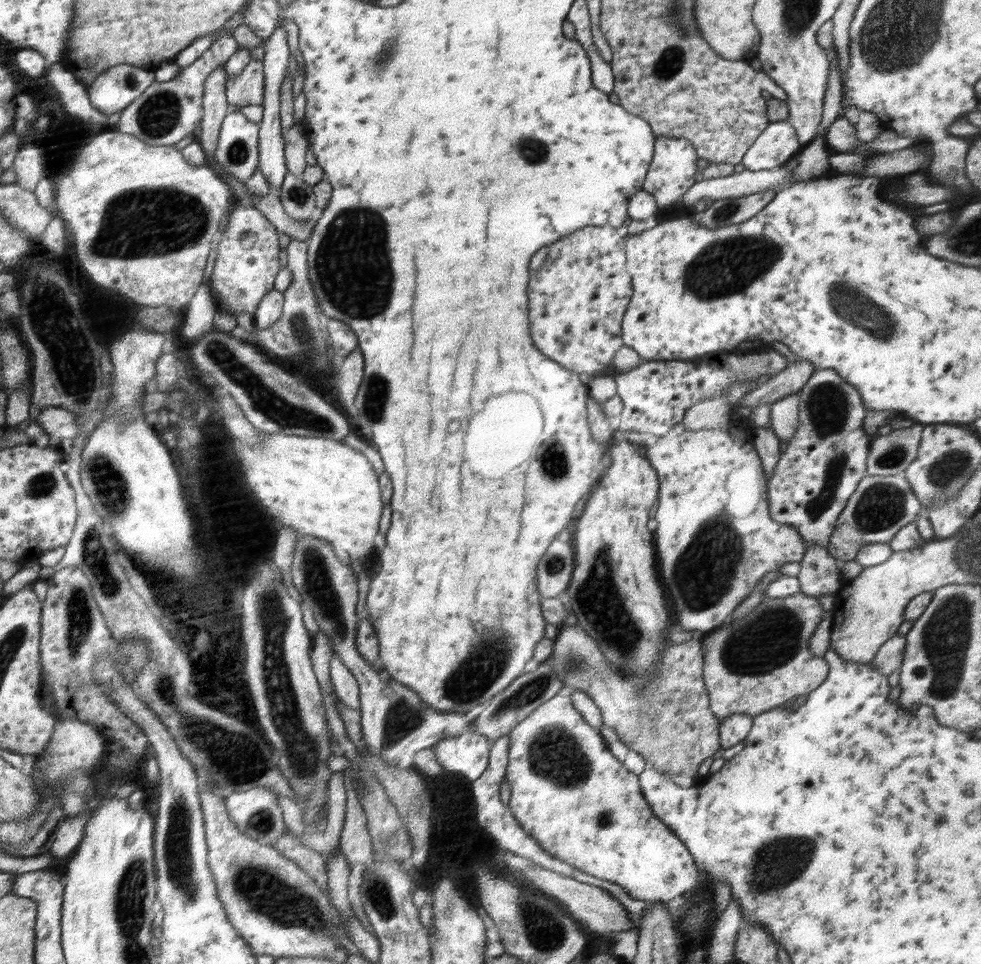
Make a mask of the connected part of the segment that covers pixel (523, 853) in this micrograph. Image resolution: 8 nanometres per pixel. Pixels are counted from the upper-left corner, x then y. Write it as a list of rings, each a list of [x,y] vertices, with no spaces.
[[[505,734],[504,736],[501,736],[498,743],[492,745],[491,754],[488,755],[488,766],[486,766],[486,770],[484,770],[475,781],[471,781],[472,796],[476,802],[476,822],[490,835],[490,837],[492,837],[498,852],[506,856],[514,854],[515,856],[530,859],[534,861],[534,863],[542,865],[542,868],[550,869],[550,871],[563,874],[564,876],[569,876],[578,882],[591,884],[602,890],[607,890],[613,898],[617,898],[619,902],[621,902],[622,906],[630,906],[632,902],[642,904],[642,901],[644,900],[636,900],[635,898],[632,898],[627,893],[627,890],[619,886],[619,884],[614,884],[608,880],[602,880],[591,874],[586,874],[578,869],[574,869],[570,864],[564,863],[564,861],[560,859],[556,859],[554,855],[550,855],[548,852],[544,852],[543,846],[538,844],[536,840],[532,839],[532,837],[530,837],[530,835],[518,825],[518,821],[514,819],[512,811],[510,811],[510,804],[504,805],[500,800],[500,784],[503,778],[505,778],[508,764],[508,753],[509,734]]]

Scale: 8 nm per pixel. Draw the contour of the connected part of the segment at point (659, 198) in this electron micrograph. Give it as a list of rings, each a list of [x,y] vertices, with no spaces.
[[[657,136],[654,139],[654,154],[643,184],[643,189],[654,196],[659,212],[678,202],[681,196],[698,180],[702,161],[689,140]]]

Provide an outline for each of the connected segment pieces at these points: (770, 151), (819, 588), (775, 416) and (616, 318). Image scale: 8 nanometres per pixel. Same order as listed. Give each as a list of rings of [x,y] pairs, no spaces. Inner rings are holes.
[[[787,121],[770,122],[741,160],[746,170],[766,170],[785,165],[799,156],[803,147]]]
[[[810,545],[799,563],[796,578],[799,580],[800,593],[818,598],[835,597],[840,592],[844,560],[831,557],[823,546]]]
[[[799,393],[771,405],[771,427],[780,442],[788,442],[799,427]]]
[[[624,223],[618,228],[588,226],[576,230],[549,245],[544,263],[529,278],[528,320],[532,343],[542,355],[584,379],[603,375],[623,346],[622,320],[633,295],[624,246],[627,237]]]

